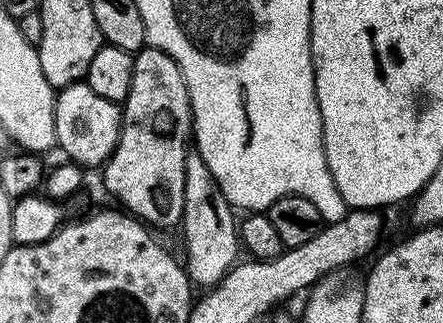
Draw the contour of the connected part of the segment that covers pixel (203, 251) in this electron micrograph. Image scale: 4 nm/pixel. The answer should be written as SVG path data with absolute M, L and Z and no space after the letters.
M198 153L188 154L185 161L185 197L183 198L183 247L187 250L185 270L192 284L210 289L226 277L241 255L239 223L231 203L221 193L209 165Z

